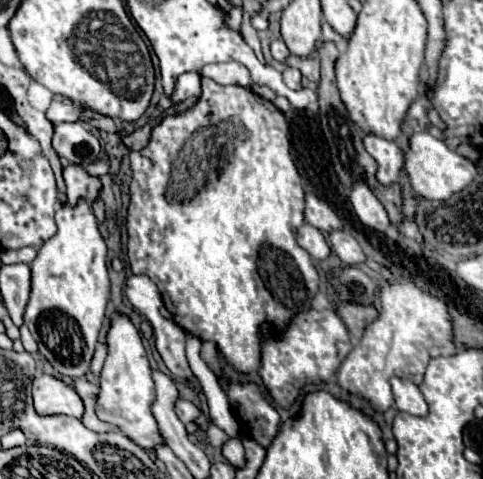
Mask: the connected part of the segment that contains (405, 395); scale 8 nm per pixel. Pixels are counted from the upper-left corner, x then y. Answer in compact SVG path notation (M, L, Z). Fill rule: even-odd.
M392 378L392 392L394 392L394 402L398 410L414 414L414 416L426 416L428 414L428 404L420 392L420 388L406 380L406 378Z

